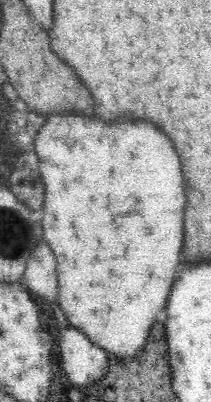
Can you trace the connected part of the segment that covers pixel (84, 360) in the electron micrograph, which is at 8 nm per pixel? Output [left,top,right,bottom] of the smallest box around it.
[58,324,109,386]

